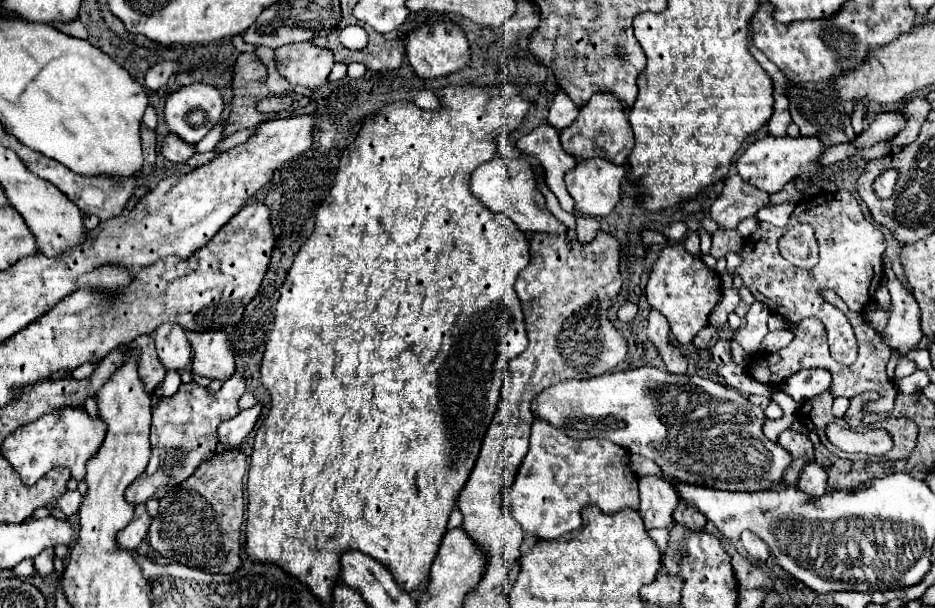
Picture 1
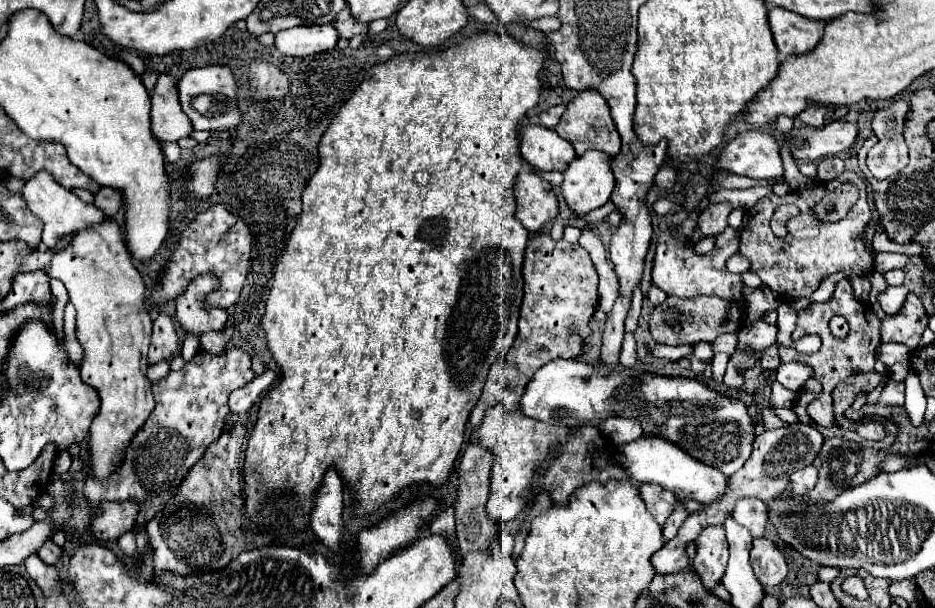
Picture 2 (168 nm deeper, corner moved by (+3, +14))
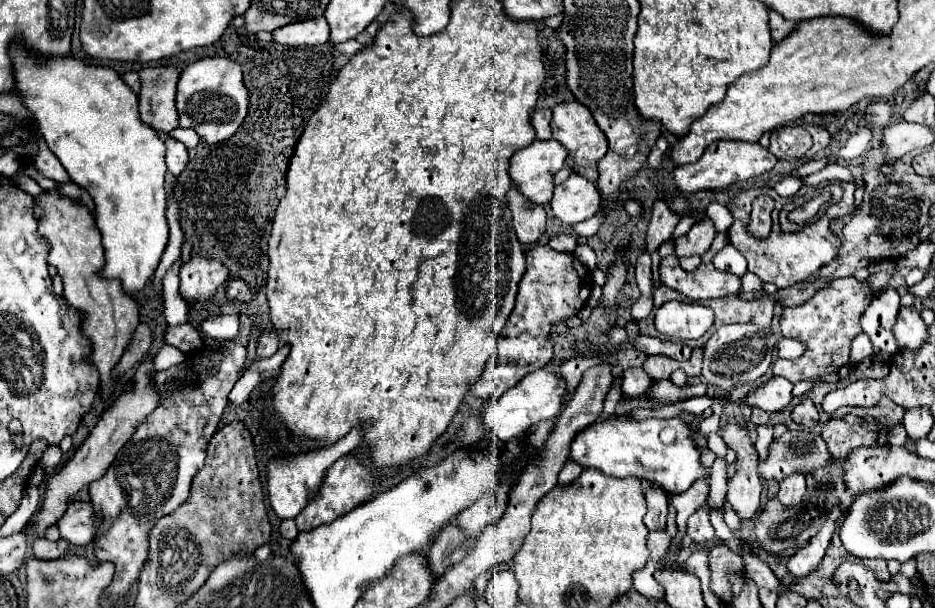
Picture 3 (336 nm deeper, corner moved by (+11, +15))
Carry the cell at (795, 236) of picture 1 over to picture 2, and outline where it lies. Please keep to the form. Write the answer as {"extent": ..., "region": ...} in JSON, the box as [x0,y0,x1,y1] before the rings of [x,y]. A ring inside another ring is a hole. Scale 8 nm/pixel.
{"extent":[771,204,799,238],"region":[[[785,204],[785,206],[777,208],[773,218],[771,218],[771,230],[773,230],[773,234],[777,238],[785,238],[785,234],[787,234],[787,222],[793,216],[797,216],[797,214],[799,214],[799,208],[793,206],[793,204]]]}

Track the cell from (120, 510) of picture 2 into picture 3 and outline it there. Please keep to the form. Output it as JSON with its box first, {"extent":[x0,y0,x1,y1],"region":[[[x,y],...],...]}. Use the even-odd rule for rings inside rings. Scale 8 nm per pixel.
{"extent":[57,501,95,545],"region":[[[71,501],[69,509],[63,513],[61,521],[57,521],[59,533],[73,545],[87,545],[95,535],[95,511],[87,501]]]}

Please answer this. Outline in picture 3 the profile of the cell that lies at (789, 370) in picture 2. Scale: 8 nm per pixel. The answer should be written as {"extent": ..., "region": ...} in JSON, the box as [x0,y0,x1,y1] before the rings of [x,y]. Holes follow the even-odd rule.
{"extent":[739,377,793,413],"region":[[[771,377],[767,383],[759,385],[753,393],[749,393],[745,397],[745,403],[739,403],[739,405],[761,409],[767,413],[779,413],[791,403],[793,399],[791,391],[793,391],[791,381],[787,381],[785,377]]]}

